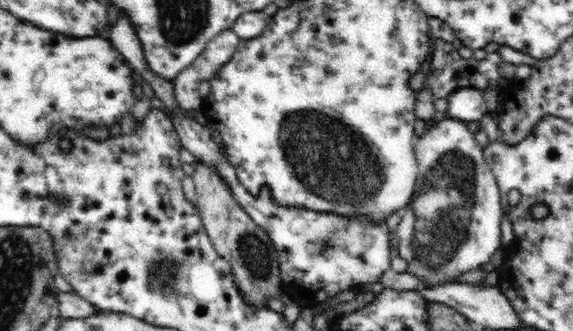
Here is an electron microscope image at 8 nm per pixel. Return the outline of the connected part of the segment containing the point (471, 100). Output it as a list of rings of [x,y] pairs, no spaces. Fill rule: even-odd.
[[[461,88],[448,95],[448,108],[445,117],[458,119],[466,123],[479,123],[488,109],[483,91],[476,88]]]

